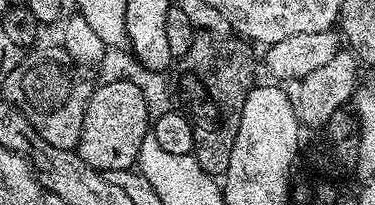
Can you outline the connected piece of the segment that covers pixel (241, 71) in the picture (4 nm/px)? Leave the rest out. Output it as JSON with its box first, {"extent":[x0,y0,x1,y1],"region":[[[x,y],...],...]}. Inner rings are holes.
{"extent":[172,31,253,179],"region":[[[197,31],[193,34],[191,47],[182,57],[176,58],[172,66],[173,93],[177,96],[180,112],[191,123],[193,136],[193,158],[215,179],[227,171],[231,163],[231,147],[235,147],[235,135],[239,135],[239,119],[243,119],[243,103],[247,103],[247,95],[253,89],[253,57],[249,54],[250,46],[240,36],[224,33],[207,33]]]}

